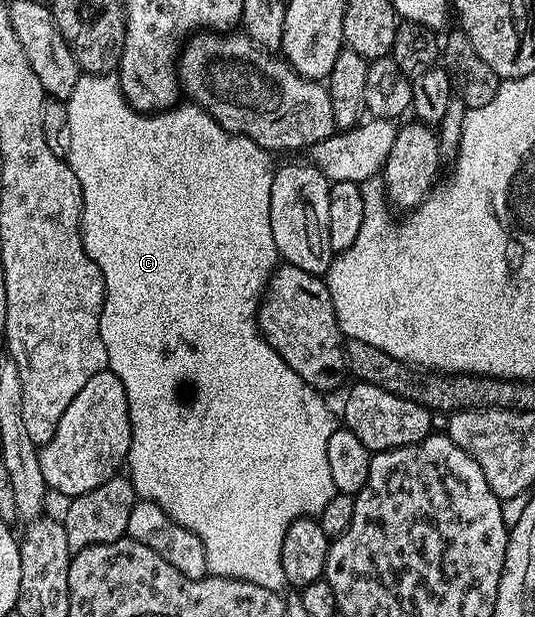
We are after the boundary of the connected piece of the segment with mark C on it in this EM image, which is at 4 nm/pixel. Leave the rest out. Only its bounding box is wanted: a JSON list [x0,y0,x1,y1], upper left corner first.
[65,73,337,590]

